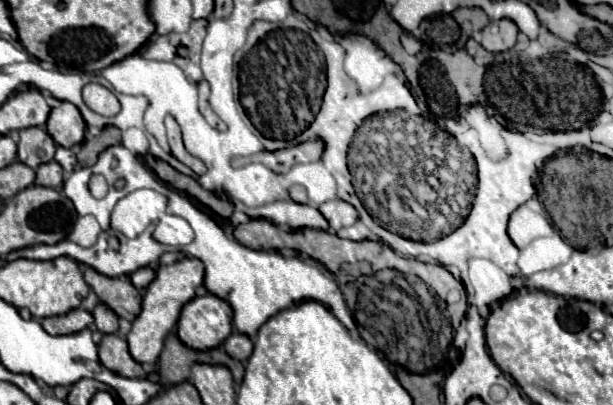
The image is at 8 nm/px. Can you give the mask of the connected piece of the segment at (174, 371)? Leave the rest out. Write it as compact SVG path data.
M172 332L172 334L168 334L164 350L160 354L160 380L162 380L162 384L166 384L166 382L178 384L178 382L188 380L190 378L190 368L192 368L194 362L228 366L232 376L234 376L234 380L236 380L236 384L242 382L242 376L244 376L242 362L230 358L222 348L212 348L212 350L188 348Z

